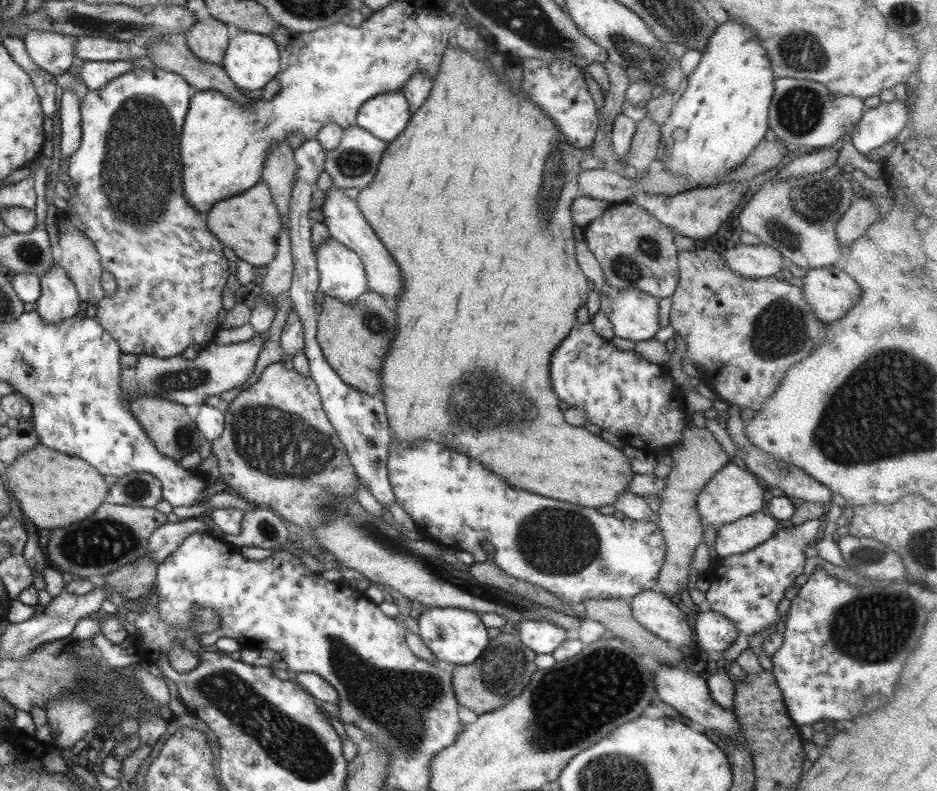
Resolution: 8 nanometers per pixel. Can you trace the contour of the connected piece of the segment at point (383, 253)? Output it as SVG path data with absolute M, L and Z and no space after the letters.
M333 186L325 192L326 196L320 210L324 216L324 225L327 227L331 238L343 244L344 247L347 247L360 258L364 266L369 291L398 300L400 292L402 292L400 268L392 259L389 251L383 246L383 243L375 236L373 229L361 216L355 199L349 199L343 190Z

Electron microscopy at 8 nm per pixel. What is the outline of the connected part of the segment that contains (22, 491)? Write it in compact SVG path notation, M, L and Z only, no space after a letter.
M39 442L9 465L6 476L7 490L17 500L21 512L44 534L91 516L106 499L109 487L90 464Z

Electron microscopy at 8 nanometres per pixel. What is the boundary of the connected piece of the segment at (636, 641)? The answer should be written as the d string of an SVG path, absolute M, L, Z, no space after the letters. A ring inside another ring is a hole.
M583 600L585 618L605 627L608 635L627 640L639 654L651 654L659 664L677 664L681 654L668 643L647 632L632 616L628 600ZM675 650L675 656L671 652Z

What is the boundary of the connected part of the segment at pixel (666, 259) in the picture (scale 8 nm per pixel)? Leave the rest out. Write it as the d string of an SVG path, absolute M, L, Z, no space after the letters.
M613 203L583 229L583 241L602 268L605 287L629 287L648 295L667 298L678 281L678 264L673 235L643 207L629 203Z

